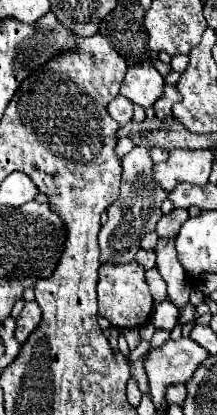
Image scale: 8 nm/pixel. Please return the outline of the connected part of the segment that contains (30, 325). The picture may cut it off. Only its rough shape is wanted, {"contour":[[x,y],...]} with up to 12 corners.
{"contour":[[26,302],[16,320],[16,340],[24,344],[42,320],[38,302]]}

